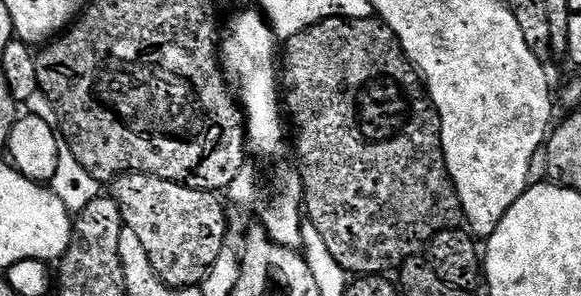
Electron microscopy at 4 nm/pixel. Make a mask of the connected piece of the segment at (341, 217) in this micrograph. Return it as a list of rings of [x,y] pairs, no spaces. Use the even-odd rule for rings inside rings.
[[[328,18],[287,39],[283,46],[283,69],[279,74],[283,91],[283,106],[293,117],[293,130],[297,133],[297,161],[295,167],[301,174],[305,189],[303,210],[312,229],[323,236],[323,244],[335,256],[341,267],[353,276],[381,276],[385,270],[396,271],[408,258],[416,258],[428,247],[430,240],[444,230],[456,230],[465,222],[465,213],[457,195],[455,184],[447,172],[441,147],[441,122],[425,89],[420,74],[405,57],[399,40],[380,18]]]

